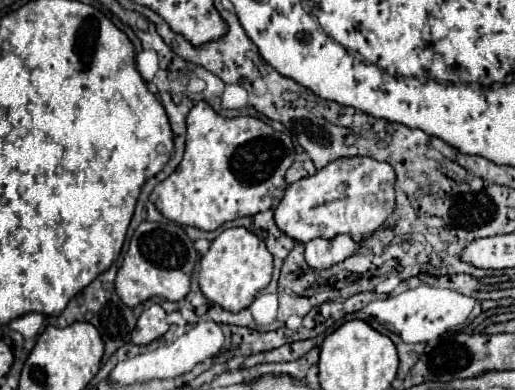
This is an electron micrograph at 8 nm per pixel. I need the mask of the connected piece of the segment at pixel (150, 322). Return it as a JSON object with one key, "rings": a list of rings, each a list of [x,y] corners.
{"rings":[[[157,302],[145,304],[145,310],[137,320],[137,326],[133,330],[131,340],[135,344],[149,344],[149,342],[161,338],[169,330],[165,316],[167,316],[167,312]]]}

